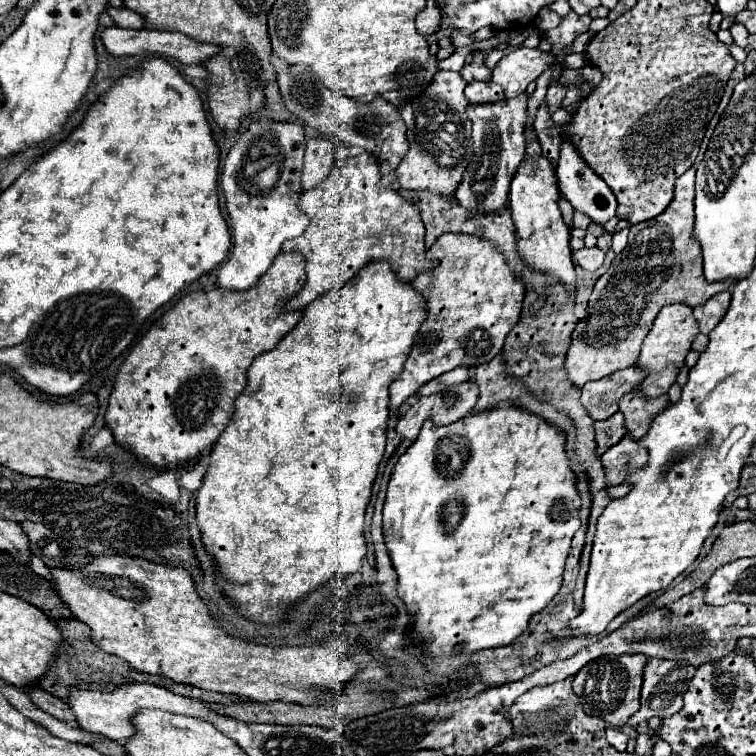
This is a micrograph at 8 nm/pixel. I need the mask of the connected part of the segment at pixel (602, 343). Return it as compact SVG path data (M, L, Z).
M695 167L675 183L673 203L657 219L631 227L627 247L615 257L609 271L595 283L587 315L573 331L573 343L567 353L567 375L583 387L587 381L603 379L627 363L637 361L645 335L661 307L671 303L701 305L715 293L727 291L735 279L707 281L703 275L701 243L693 237L695 225Z

